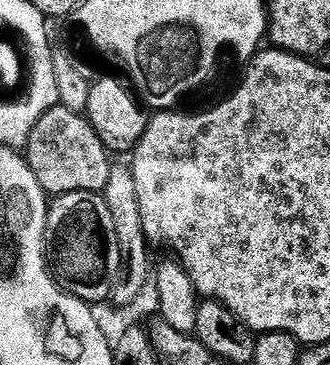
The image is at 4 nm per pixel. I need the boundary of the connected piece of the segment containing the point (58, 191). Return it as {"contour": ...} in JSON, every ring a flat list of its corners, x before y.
{"contour":[[58,105,49,109,33,125,29,133,25,151,27,151,26,170,37,177,41,189,54,197,78,191,101,193,109,185,109,173,113,166,112,156,107,146,97,137,86,114,65,109]]}

